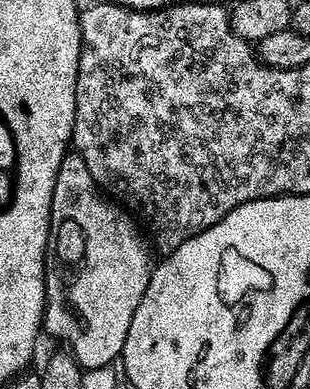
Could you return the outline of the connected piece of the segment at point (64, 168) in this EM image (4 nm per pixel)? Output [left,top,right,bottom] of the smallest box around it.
[44,151,152,370]

